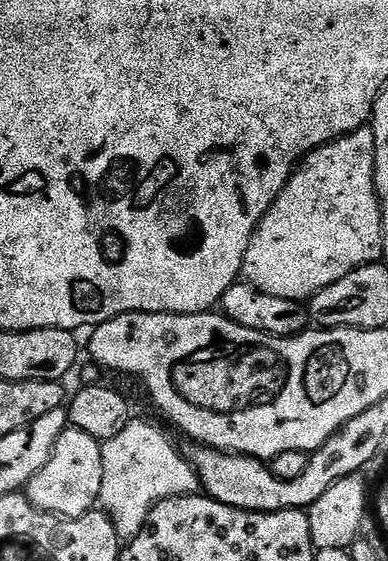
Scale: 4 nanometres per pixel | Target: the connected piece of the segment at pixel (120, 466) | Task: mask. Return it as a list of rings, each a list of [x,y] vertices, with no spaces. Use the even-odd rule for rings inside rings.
[[[133,419],[114,439],[102,442],[99,505],[115,525],[120,542],[132,541],[145,527],[151,508],[170,497],[200,492],[199,476],[186,456],[151,421]]]

